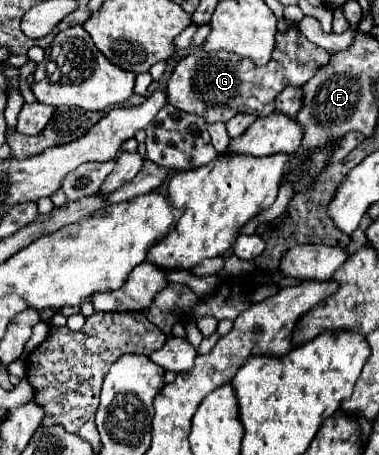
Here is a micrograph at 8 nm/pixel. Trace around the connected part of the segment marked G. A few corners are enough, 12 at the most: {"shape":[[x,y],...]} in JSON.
{"shape":[[297,27],[263,67],[201,49],[179,61],[169,103],[229,121],[271,115],[329,59]]}

